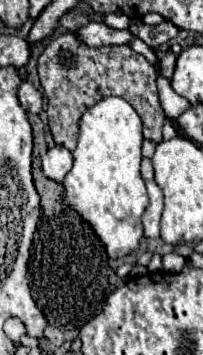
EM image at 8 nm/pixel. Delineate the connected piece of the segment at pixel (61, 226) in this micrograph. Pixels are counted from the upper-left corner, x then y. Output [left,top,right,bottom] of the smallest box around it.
[28,114,124,330]

